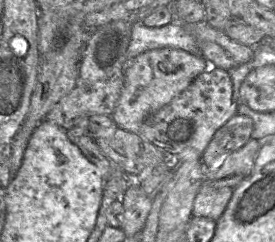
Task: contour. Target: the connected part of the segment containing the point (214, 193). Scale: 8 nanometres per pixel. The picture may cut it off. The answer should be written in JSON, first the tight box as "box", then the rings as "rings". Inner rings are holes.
{"box":[192,185,233,221],"rings":[[[202,185],[197,192],[192,208],[192,217],[207,217],[217,221],[223,214],[233,193],[231,187]]]}

